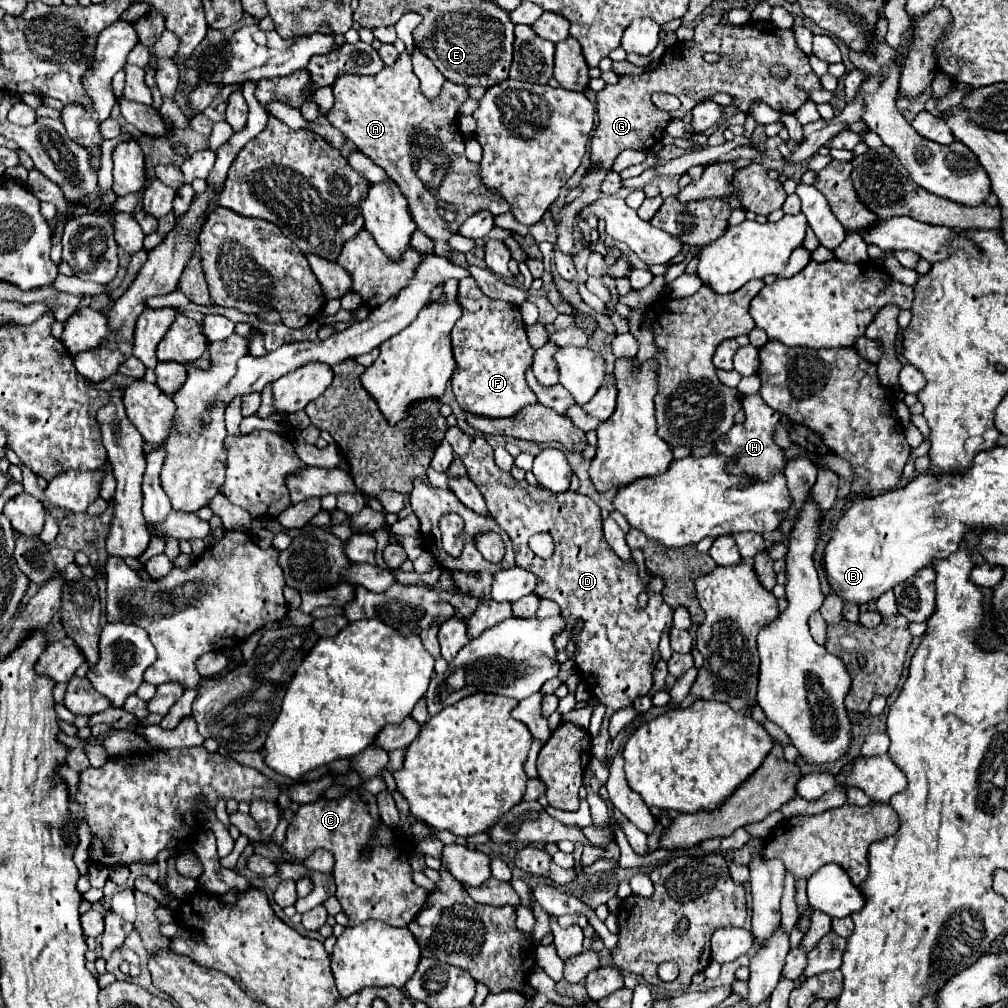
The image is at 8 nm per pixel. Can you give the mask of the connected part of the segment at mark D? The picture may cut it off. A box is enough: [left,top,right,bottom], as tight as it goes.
[447,426,673,764]

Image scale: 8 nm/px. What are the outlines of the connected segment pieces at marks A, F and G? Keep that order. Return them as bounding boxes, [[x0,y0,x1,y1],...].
[[327,52,511,258],[451,276,537,418],[589,10,821,172]]

